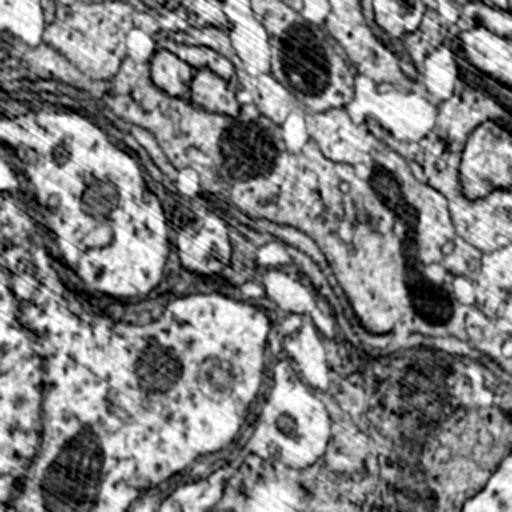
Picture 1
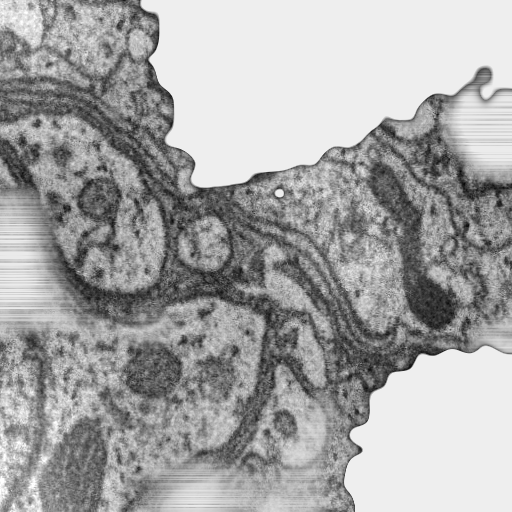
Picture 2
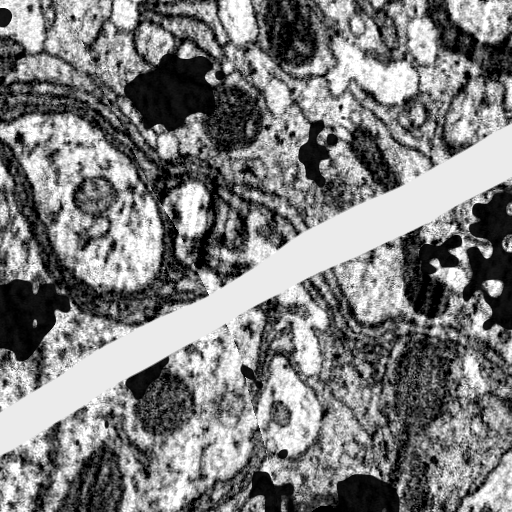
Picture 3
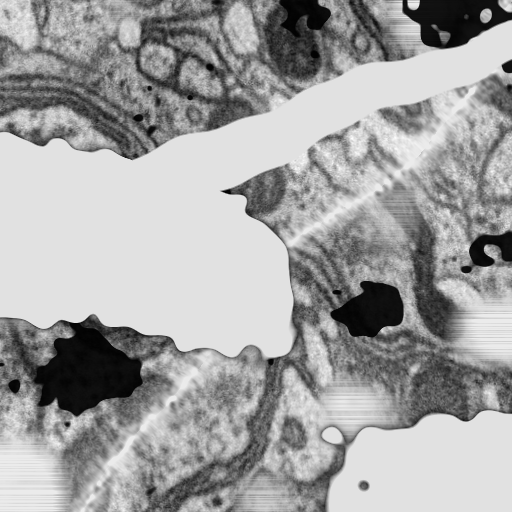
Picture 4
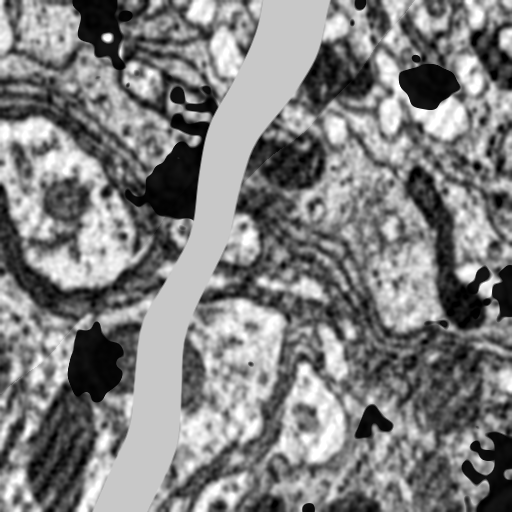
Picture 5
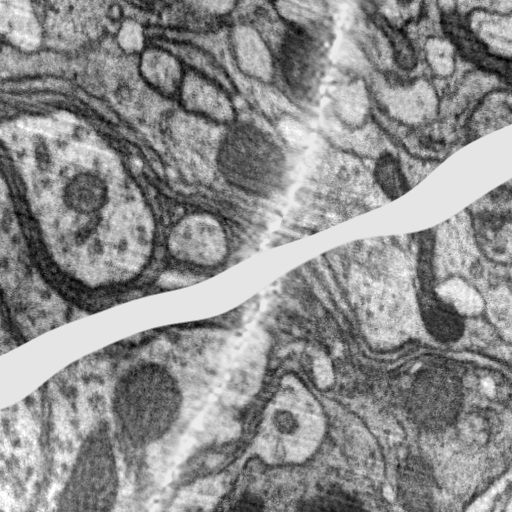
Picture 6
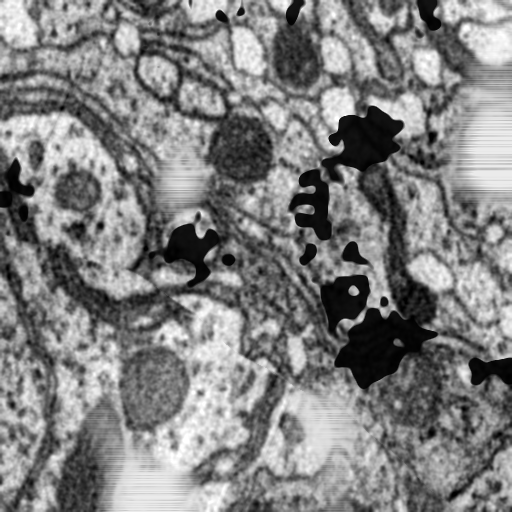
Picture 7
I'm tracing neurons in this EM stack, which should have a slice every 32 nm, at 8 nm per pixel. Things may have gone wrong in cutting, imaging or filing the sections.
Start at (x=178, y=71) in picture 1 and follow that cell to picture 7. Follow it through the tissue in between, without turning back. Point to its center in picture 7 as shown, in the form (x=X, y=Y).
(x=161, y=76)

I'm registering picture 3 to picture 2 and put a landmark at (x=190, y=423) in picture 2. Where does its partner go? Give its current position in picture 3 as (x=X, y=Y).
(x=206, y=454)

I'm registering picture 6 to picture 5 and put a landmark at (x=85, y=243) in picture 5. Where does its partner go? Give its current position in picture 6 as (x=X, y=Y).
(x=107, y=237)

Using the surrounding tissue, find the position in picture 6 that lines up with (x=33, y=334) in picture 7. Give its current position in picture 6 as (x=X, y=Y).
(x=9, y=321)

